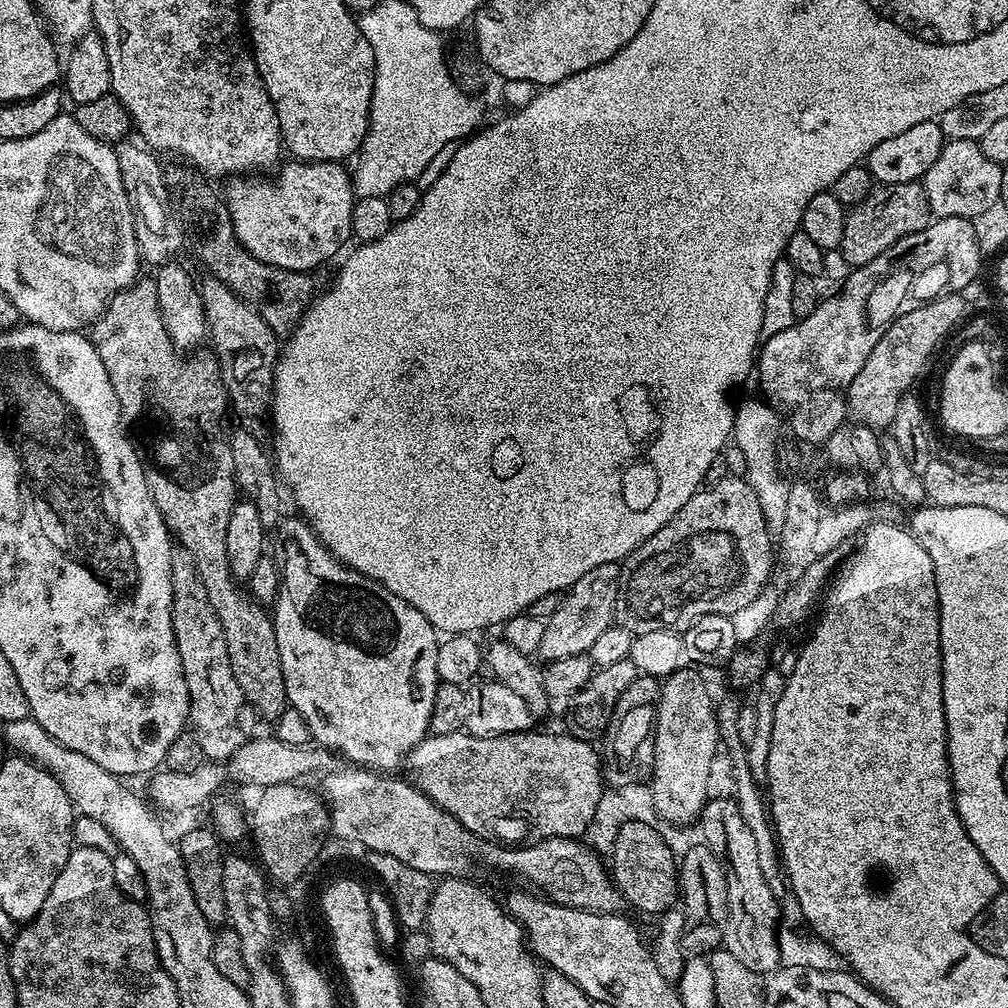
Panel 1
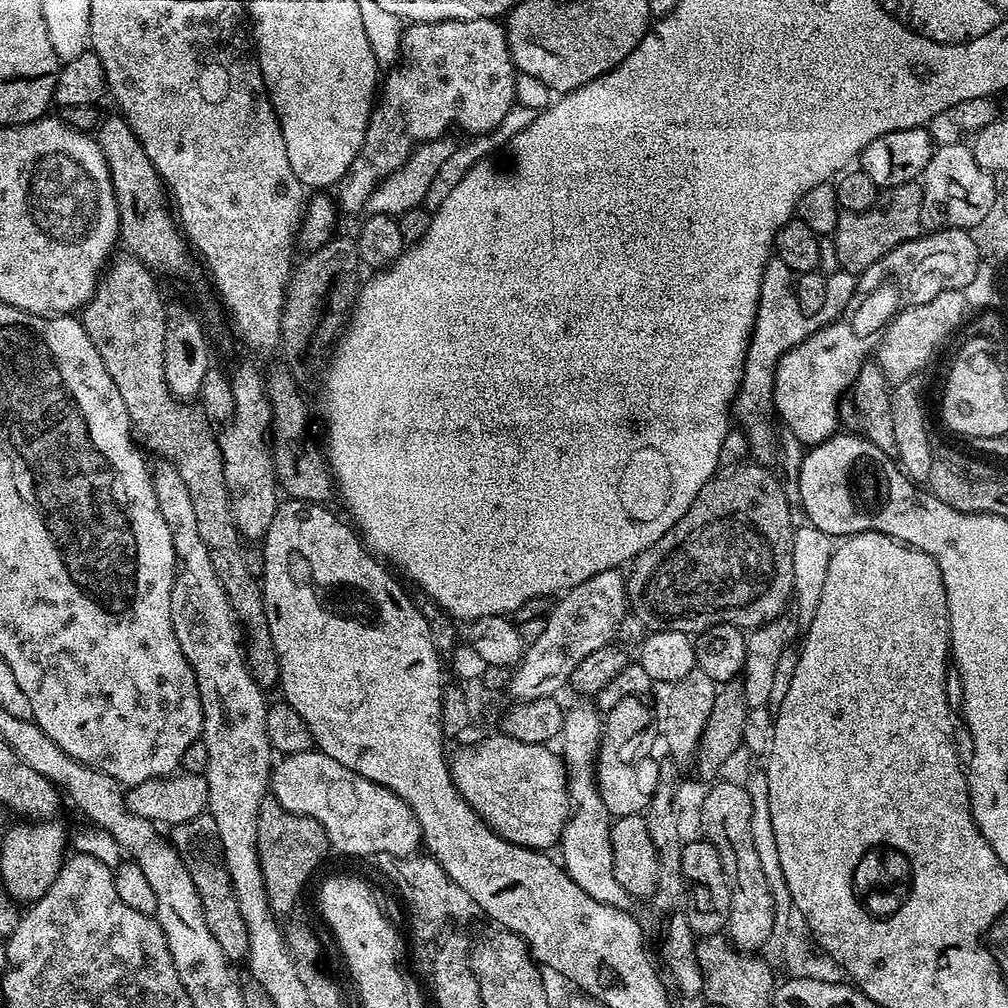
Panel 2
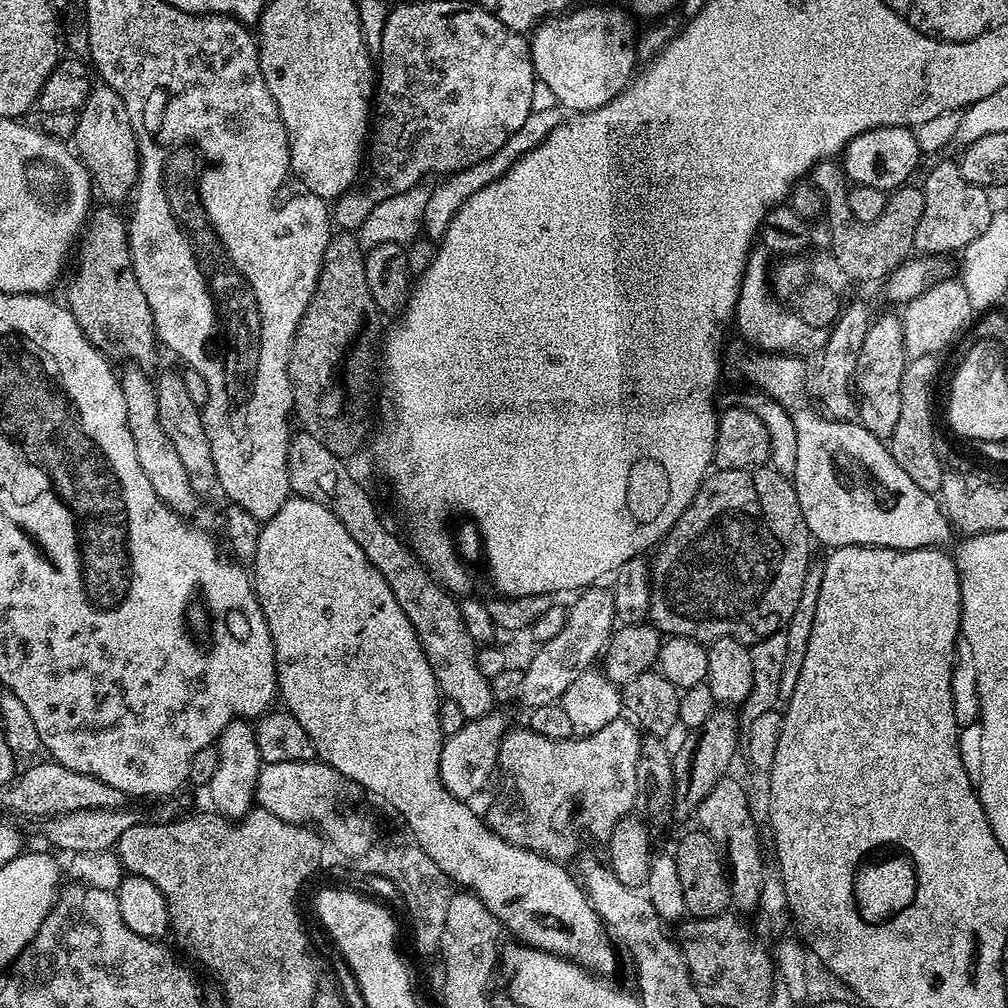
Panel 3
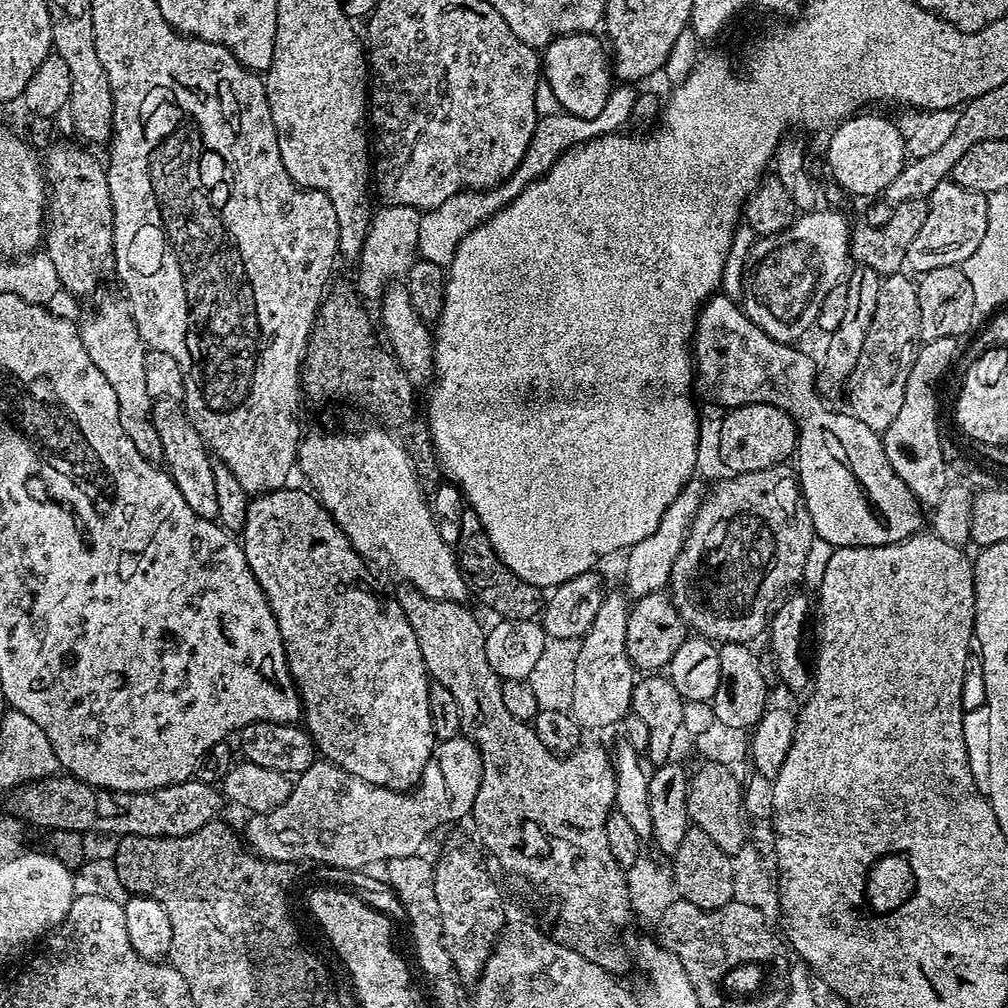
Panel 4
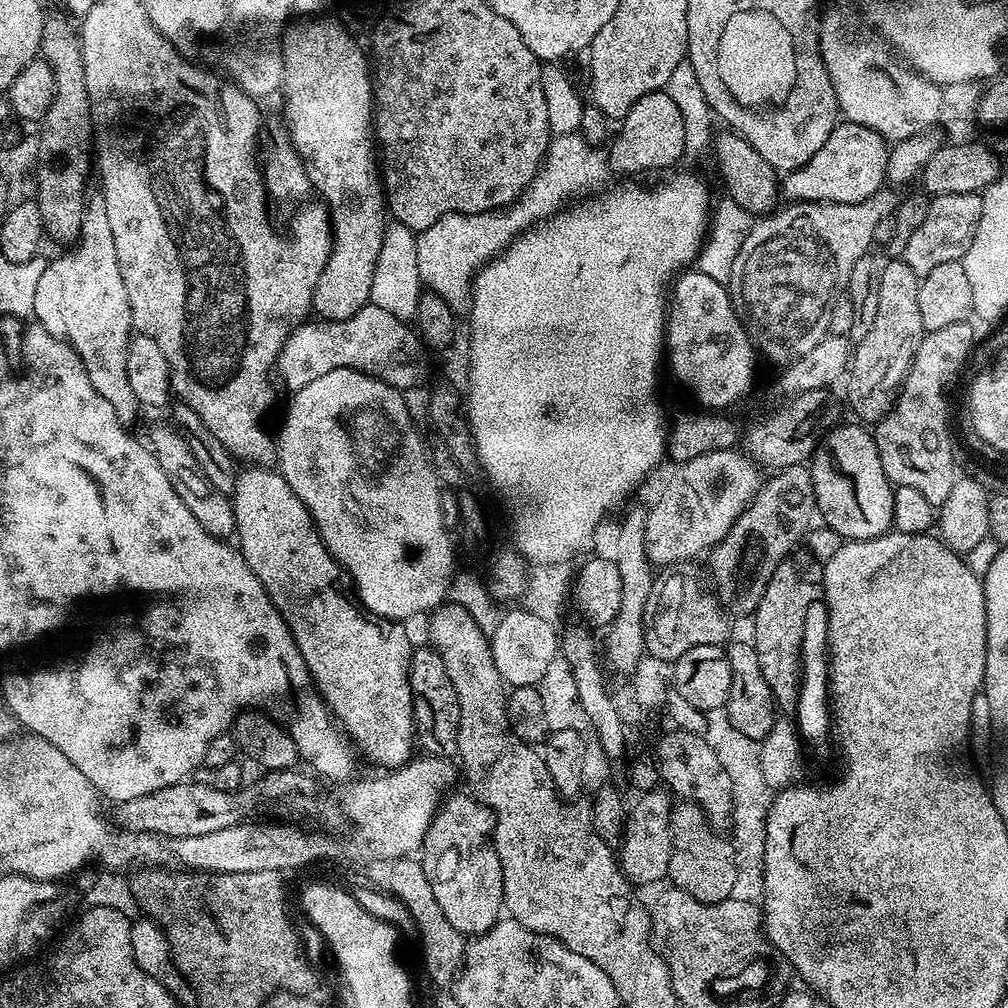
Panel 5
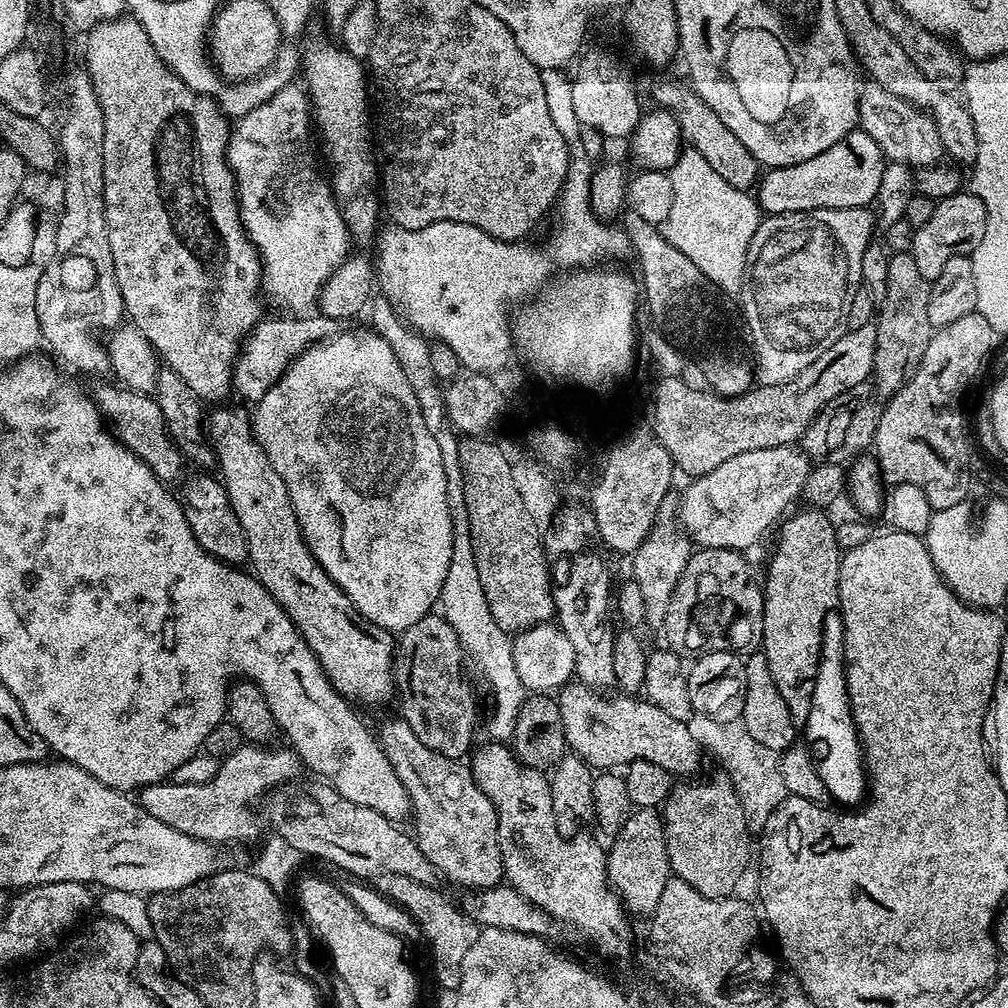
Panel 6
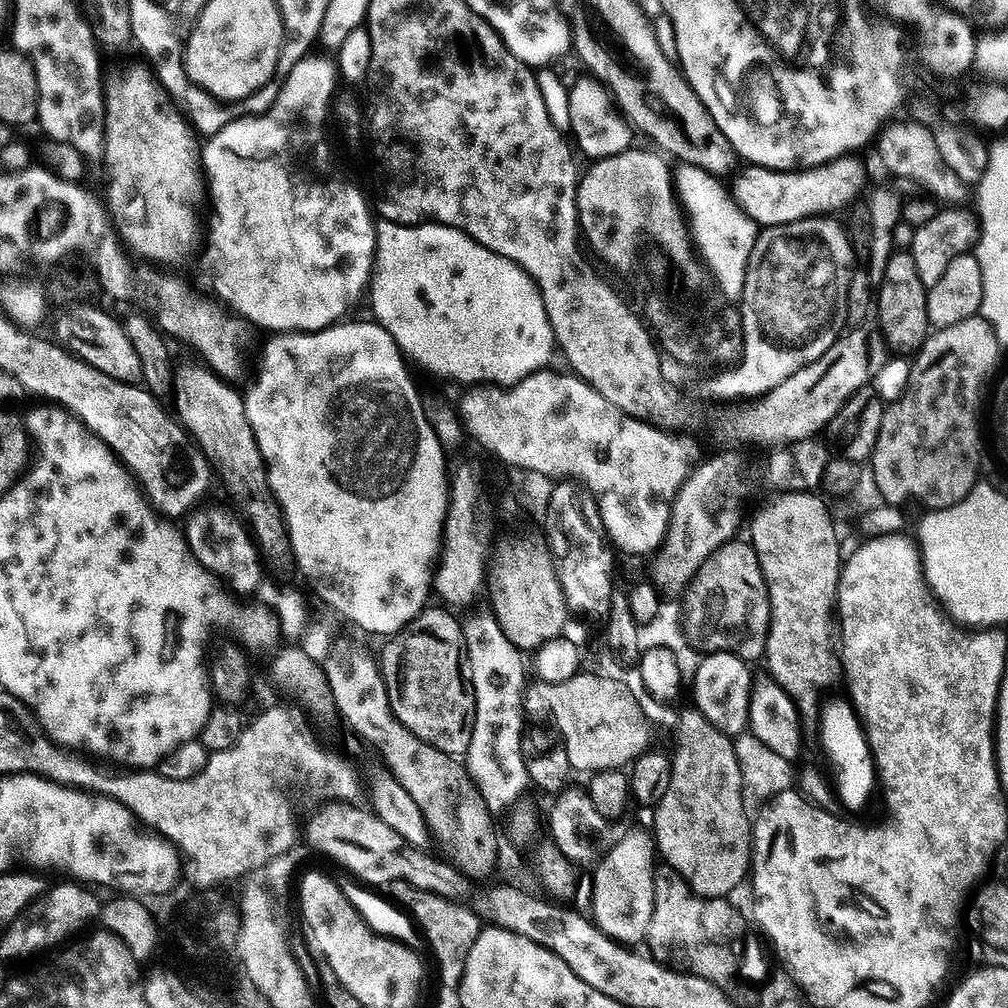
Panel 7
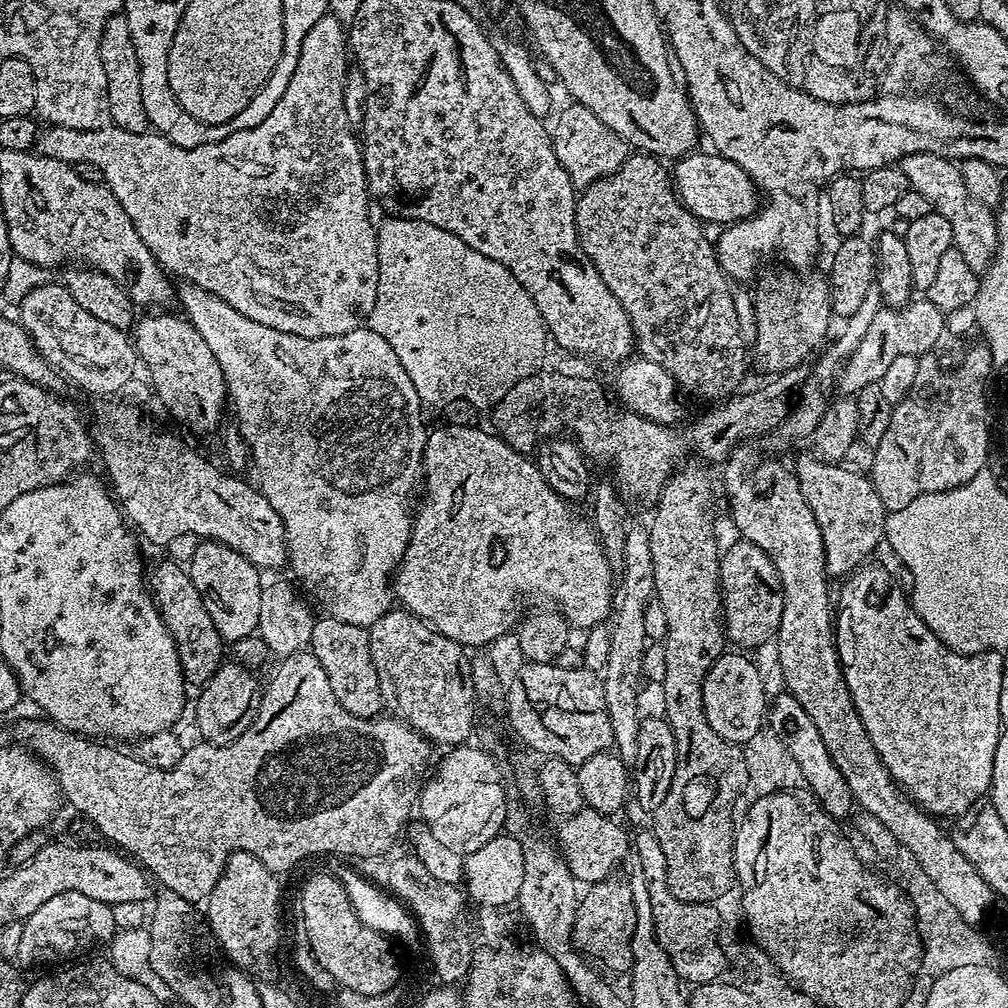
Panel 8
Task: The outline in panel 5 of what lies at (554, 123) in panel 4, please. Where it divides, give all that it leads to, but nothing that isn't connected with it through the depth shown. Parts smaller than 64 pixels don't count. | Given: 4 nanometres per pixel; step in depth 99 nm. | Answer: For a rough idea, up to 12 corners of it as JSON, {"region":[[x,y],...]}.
{"region":[[553,136],[507,208],[419,233],[421,285],[467,309],[476,273],[534,222],[603,189],[609,153]]}

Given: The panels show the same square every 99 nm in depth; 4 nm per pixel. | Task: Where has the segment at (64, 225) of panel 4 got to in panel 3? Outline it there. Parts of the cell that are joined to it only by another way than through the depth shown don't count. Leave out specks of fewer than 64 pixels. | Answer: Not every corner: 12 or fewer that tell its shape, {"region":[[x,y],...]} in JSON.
{"region":[[89,215],[66,307],[113,361],[158,349],[125,217]]}

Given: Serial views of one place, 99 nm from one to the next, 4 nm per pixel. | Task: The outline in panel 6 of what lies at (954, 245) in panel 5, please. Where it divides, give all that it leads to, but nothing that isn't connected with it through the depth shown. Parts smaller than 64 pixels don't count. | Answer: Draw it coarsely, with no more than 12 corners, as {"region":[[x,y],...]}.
{"region":[[971,190],[936,201],[912,233],[922,278],[971,256],[986,231],[986,206]]}

